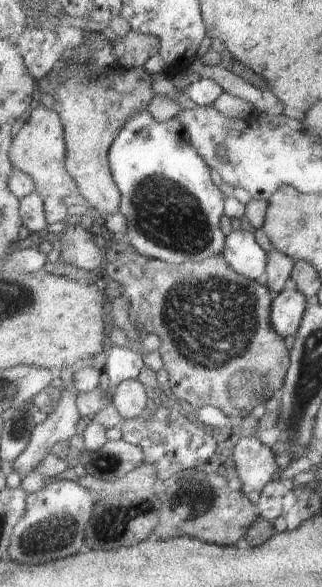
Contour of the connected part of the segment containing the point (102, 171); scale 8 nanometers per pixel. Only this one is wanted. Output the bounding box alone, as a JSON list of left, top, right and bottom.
[37,61,157,222]

